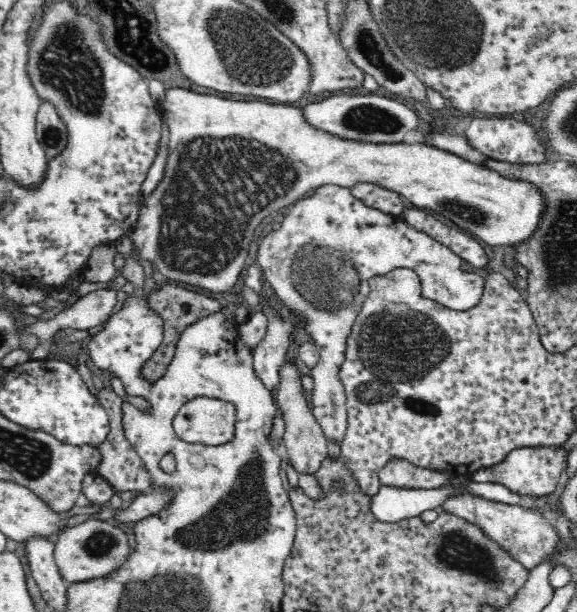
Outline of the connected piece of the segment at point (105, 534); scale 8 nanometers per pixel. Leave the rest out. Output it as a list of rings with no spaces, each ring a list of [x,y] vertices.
[[[87,519],[83,523],[65,527],[57,536],[54,561],[66,582],[78,583],[99,578],[113,572],[128,555],[129,544],[125,528],[110,521]]]

